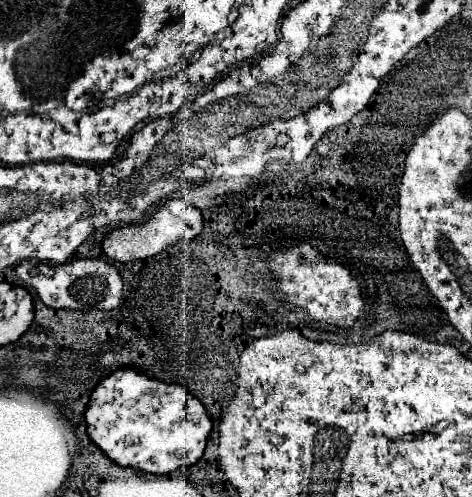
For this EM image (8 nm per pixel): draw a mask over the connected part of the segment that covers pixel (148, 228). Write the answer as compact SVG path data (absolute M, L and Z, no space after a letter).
M170 199L146 223L126 225L126 227L118 227L118 229L110 231L108 233L108 257L112 257L114 261L120 261L120 263L154 257L154 255L162 253L164 249L176 245L182 239L186 239L186 241L196 239L202 233L202 229L204 229L204 215L198 207L194 207L186 199Z

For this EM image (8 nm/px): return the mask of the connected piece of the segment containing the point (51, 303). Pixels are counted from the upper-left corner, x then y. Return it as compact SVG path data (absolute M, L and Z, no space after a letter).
M72 259L62 265L40 263L40 261L22 261L16 267L18 277L36 289L42 303L52 309L116 309L122 297L122 277L116 267L102 259Z

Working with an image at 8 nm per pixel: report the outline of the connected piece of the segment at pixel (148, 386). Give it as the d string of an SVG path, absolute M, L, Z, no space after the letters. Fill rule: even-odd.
M116 369L94 389L88 409L86 409L86 425L90 439L118 465L134 467L146 473L172 473L184 465L194 465L206 449L206 441L212 431L212 417L204 409L204 405L188 393L186 387L178 383L164 383L152 379L136 369Z

